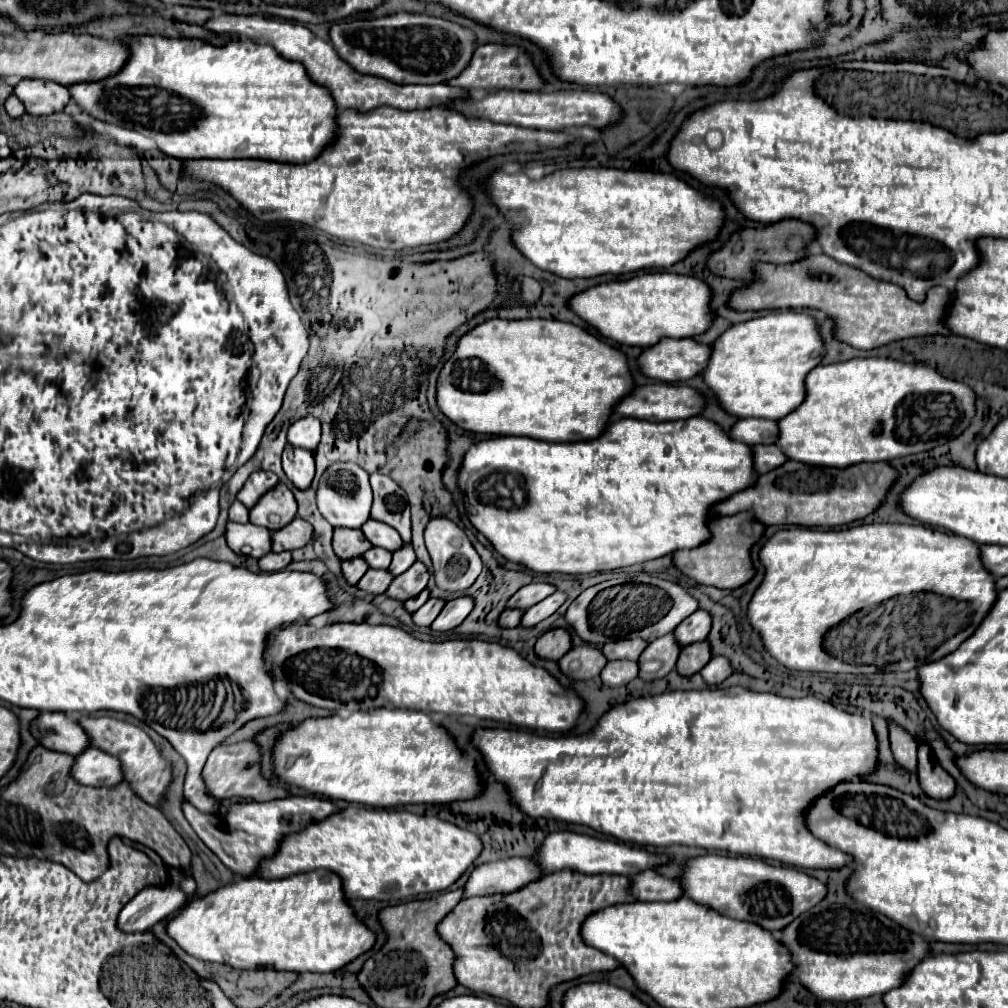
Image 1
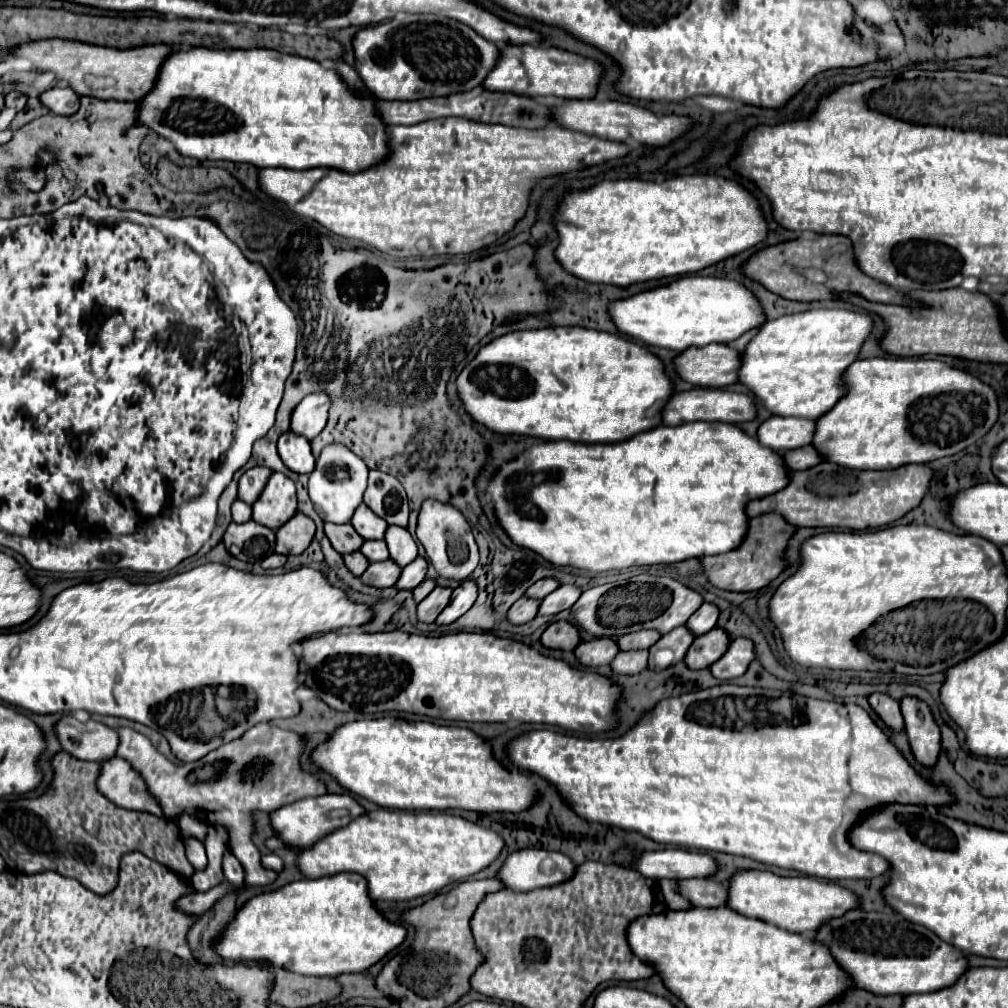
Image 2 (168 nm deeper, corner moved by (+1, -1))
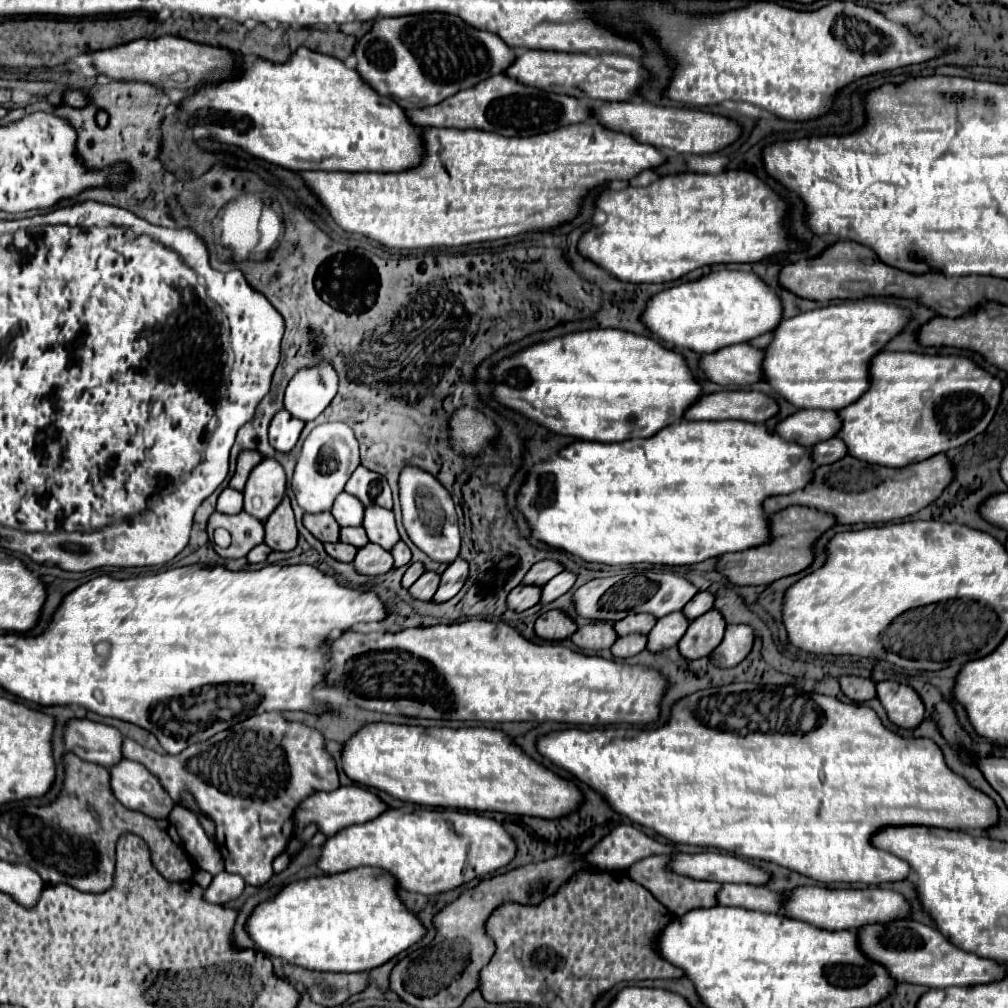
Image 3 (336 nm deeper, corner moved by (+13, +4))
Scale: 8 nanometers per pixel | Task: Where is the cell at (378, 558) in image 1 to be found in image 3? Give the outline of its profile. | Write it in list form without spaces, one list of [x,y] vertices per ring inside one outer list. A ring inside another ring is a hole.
[[[343,527],[341,529],[341,543],[349,543],[349,545],[361,549],[369,543],[369,539],[367,539],[367,533],[363,531],[363,527]]]

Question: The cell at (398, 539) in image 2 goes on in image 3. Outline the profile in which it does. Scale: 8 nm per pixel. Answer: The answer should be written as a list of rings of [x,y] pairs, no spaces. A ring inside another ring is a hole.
[[[367,507],[365,509],[363,529],[367,531],[369,541],[381,545],[385,551],[391,551],[399,541],[393,511],[383,511],[383,507]]]

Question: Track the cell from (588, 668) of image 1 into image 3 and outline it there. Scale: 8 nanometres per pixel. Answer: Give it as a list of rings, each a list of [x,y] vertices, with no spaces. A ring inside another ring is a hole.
[[[589,623],[577,629],[571,635],[571,641],[585,651],[603,651],[617,641],[617,635],[609,623]]]

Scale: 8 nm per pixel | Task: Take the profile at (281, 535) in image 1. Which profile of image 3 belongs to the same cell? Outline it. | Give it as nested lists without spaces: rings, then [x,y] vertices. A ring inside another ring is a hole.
[[[285,497],[265,521],[265,545],[269,545],[273,551],[291,551],[297,545],[297,537],[299,531],[295,525],[295,515],[289,497]]]

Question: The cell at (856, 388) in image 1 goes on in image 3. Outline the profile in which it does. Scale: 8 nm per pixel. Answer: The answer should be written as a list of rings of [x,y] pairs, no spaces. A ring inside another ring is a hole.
[[[881,351],[875,355],[875,359],[869,361],[869,389],[851,405],[843,407],[837,411],[839,419],[841,419],[841,429],[835,437],[839,437],[845,447],[847,447],[847,455],[865,461],[865,463],[875,463],[875,465],[885,465],[885,467],[903,467],[907,463],[917,463],[919,459],[927,459],[931,455],[937,453],[945,453],[953,447],[961,447],[965,445],[969,439],[973,439],[975,435],[979,435],[983,429],[987,429],[989,421],[995,415],[995,409],[999,405],[999,397],[1001,397],[1001,381],[999,379],[991,379],[991,375],[987,371],[983,371],[981,367],[973,365],[973,361],[965,359],[965,357],[955,357],[955,355],[923,355],[923,353],[887,353]]]

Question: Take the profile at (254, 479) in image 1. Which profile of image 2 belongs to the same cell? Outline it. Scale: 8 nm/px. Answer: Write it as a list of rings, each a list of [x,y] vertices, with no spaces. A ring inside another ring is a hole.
[[[255,466],[255,468],[247,470],[239,480],[239,500],[253,504],[259,498],[261,490],[265,488],[271,474],[273,472],[267,466]]]

